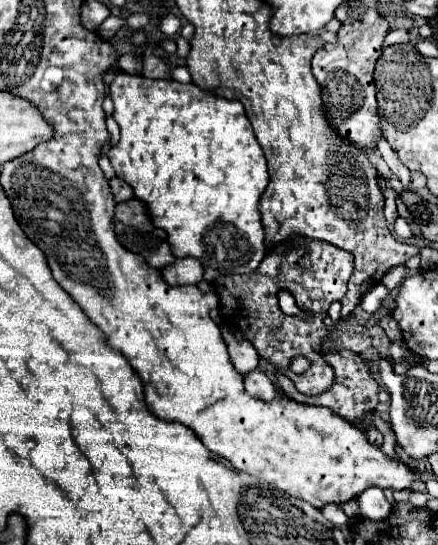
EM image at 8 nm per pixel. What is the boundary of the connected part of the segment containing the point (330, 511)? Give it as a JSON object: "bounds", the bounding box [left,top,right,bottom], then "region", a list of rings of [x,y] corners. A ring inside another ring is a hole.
{"bounds":[321,505,347,525],"region":[[[325,505],[325,509],[321,509],[321,513],[333,525],[345,525],[347,523],[347,515],[343,513],[341,505]]]}

